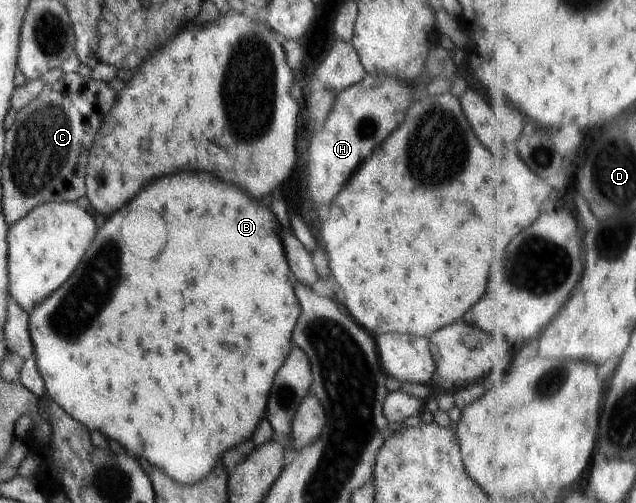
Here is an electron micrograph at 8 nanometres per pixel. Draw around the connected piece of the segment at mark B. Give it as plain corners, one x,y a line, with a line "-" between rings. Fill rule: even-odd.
180,172
156,178
154,182
146,184
146,188
140,190
136,198
132,198
124,208
114,212
104,222
104,226
97,228
96,236
76,267
76,272
72,272
72,276
58,290
29,312
28,332
34,345
38,372
44,381
45,396
48,396
48,400
56,402
68,416
86,424
90,430
100,430
104,436
120,442
134,456
144,456
150,464
162,468
168,476
172,476
174,482
185,485
196,484
204,479
202,476
206,476
212,470
216,458
220,458
226,452
226,448
248,440
254,428
258,426
260,418
266,416
268,392
272,388
278,368
284,364
292,348
292,330
302,312
288,274
290,266
286,262
286,254
280,242
278,222
274,222
274,214
270,208
260,206
260,202
248,198
248,194
238,186
228,184
216,176
210,176
208,172
-
138,212
142,216
146,212
154,212
164,220
166,246
154,258
140,258
128,246
114,246
114,228
118,228
116,222
120,220
124,222
126,218
130,220
130,216
-
136,338
138,346
144,352
136,352

